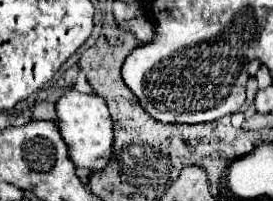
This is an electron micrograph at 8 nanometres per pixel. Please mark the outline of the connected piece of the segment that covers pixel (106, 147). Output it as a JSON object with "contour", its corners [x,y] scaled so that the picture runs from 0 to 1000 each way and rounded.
{"contour":[[[260,438],[209,498],[201,547],[209,627],[253,736],[253,786],[267,796],[267,816],[326,846],[377,846],[399,806],[414,726],[414,607],[385,498],[355,468],[297,468]]]}

